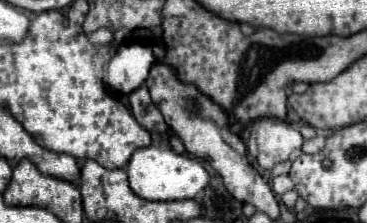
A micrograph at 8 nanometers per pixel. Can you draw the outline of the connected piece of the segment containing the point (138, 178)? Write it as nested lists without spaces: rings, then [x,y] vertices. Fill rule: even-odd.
[[[147,146],[135,150],[127,164],[127,174],[129,174],[129,186],[135,190],[145,200],[187,200],[195,198],[211,180],[209,172],[205,166],[187,154],[177,154],[171,148],[157,148],[157,146]]]

